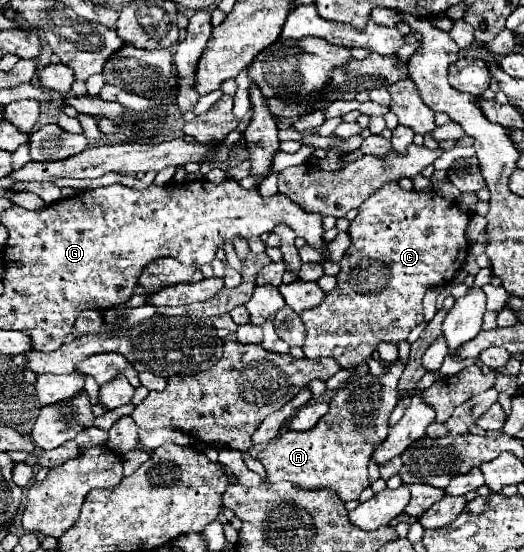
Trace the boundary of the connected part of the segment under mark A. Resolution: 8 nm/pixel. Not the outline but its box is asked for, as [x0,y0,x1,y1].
[260,364,404,502]

